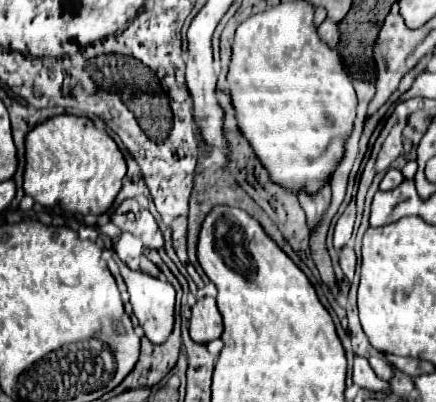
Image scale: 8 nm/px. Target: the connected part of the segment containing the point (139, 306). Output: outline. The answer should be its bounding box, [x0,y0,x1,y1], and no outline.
[118,261,174,343]

